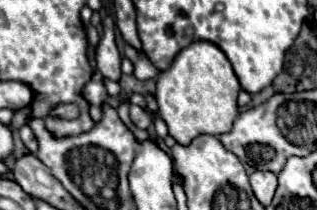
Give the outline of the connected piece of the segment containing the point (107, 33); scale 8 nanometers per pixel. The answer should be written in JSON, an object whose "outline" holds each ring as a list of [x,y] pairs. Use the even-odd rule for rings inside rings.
{"outline":[[[111,17],[103,19],[103,35],[95,49],[95,61],[97,69],[103,73],[103,77],[119,81],[121,77],[121,55],[117,51],[115,43],[115,23]]]}

